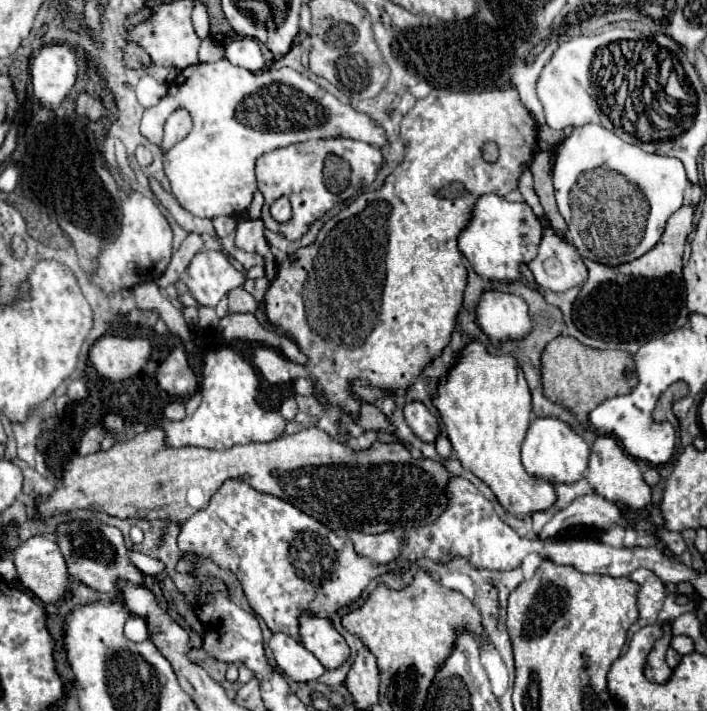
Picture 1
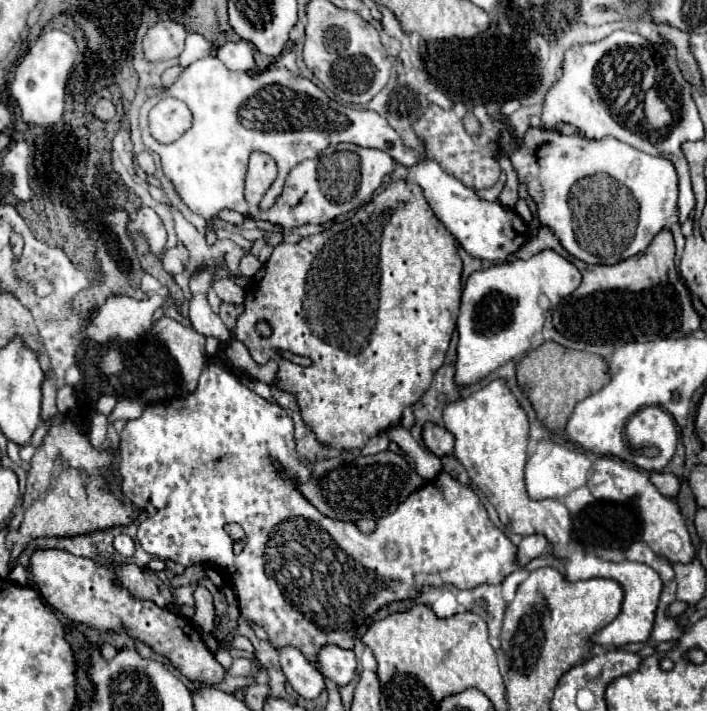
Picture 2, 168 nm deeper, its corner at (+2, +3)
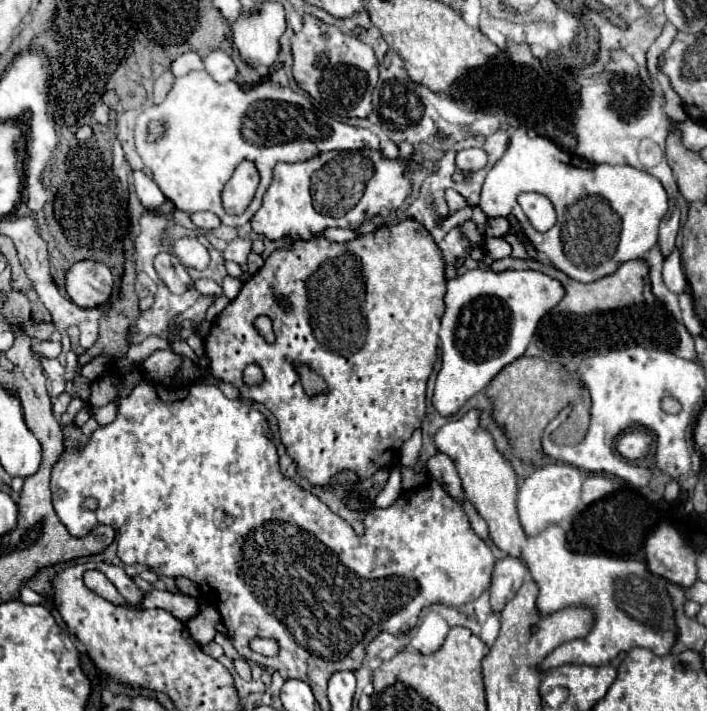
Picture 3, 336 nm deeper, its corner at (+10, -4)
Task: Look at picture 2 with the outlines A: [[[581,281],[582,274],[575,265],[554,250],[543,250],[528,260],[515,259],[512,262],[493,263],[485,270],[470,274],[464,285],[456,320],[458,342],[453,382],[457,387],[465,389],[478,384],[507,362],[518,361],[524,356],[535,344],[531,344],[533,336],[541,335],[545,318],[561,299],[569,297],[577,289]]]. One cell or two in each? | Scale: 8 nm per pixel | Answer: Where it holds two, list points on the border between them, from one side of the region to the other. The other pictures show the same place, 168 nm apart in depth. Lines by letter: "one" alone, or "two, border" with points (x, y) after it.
A: one

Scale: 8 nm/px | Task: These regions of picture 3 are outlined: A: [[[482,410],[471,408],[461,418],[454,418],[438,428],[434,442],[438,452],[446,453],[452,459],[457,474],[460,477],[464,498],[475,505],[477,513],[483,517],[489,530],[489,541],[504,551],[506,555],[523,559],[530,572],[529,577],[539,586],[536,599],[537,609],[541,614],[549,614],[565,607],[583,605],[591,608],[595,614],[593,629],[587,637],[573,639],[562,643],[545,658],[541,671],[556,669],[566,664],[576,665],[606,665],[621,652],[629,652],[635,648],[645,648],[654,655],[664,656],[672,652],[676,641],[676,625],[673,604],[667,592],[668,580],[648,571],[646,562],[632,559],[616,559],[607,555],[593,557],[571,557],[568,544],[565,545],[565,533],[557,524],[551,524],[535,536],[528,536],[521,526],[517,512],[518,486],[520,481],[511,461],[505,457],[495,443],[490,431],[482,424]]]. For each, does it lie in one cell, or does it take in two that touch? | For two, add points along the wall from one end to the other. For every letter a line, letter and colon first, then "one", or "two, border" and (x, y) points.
A: one

